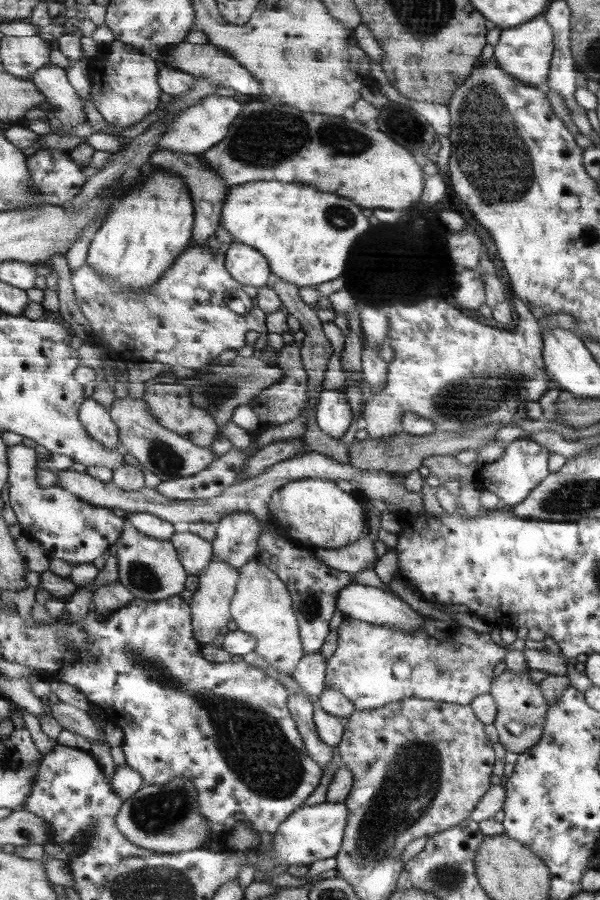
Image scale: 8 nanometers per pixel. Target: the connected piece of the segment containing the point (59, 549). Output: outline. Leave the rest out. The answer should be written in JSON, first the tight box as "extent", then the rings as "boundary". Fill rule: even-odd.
{"extent":[9,444,125,566],"boundary":[[[18,444],[10,446],[9,503],[15,509],[18,523],[25,535],[41,542],[51,559],[62,559],[73,566],[93,564],[100,556],[109,554],[125,528],[124,517],[115,516],[111,508],[95,506],[57,485],[41,487],[32,469],[39,454],[33,448]]]}

